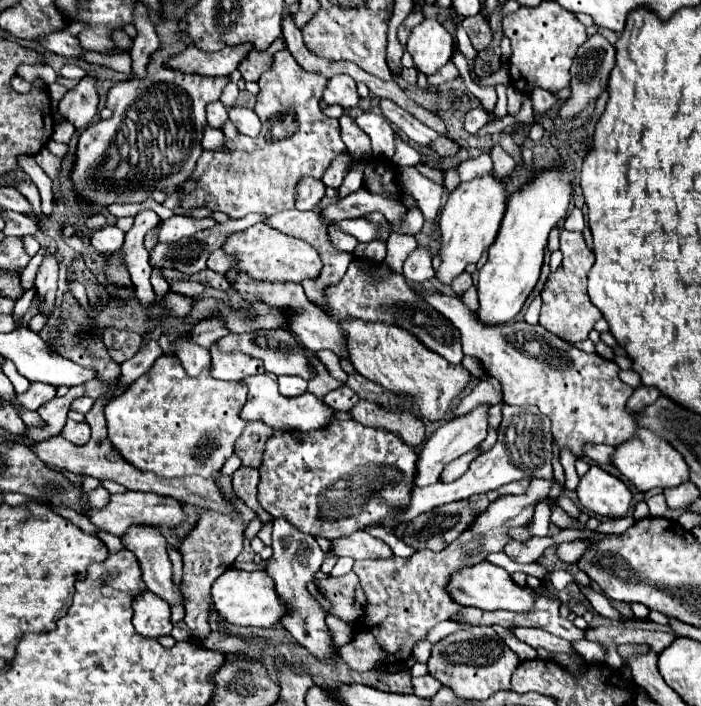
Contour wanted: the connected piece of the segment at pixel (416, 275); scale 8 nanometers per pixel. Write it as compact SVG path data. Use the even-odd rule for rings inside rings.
M416 248L404 262L404 278L412 284L430 280L434 276L432 270L432 254L428 248Z

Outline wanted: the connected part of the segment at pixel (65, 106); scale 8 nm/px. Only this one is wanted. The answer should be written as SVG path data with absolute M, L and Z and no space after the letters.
M86 76L80 80L80 84L70 90L60 102L58 112L64 120L70 120L76 130L84 130L94 114L98 112L98 78Z

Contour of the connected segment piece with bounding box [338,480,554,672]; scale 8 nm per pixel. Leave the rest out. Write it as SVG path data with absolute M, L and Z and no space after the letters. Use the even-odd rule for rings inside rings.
M532 480L528 490L520 496L500 496L474 520L474 524L462 532L442 552L418 550L410 558L388 560L358 560L354 572L360 578L360 586L366 594L364 614L354 624L354 638L350 644L338 650L338 658L356 672L374 670L376 664L404 664L412 656L412 648L426 640L426 634L444 620L450 620L464 606L452 600L448 594L448 582L462 568L484 562L492 552L504 552L512 542L510 530L526 526L534 516L538 500L548 498L548 490L554 480Z

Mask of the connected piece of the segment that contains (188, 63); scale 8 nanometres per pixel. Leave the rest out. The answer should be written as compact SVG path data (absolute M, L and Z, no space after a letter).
M238 44L238 46L224 46L216 52L202 52L196 46L180 52L170 60L170 68L182 70L188 74L202 74L202 76L226 76L238 68L238 64L248 56L252 44Z

